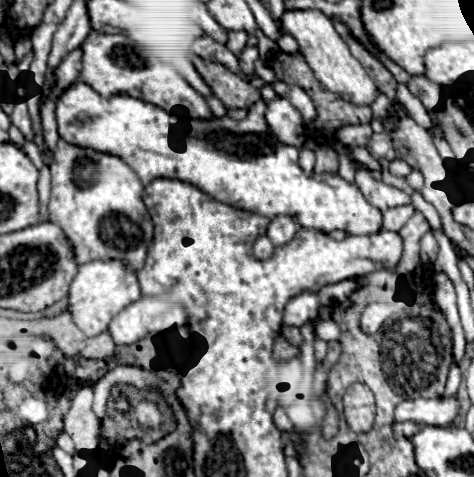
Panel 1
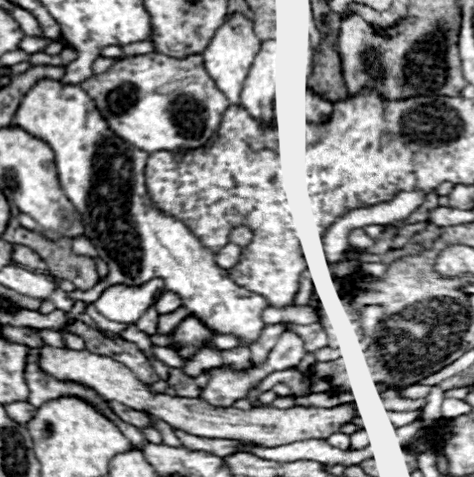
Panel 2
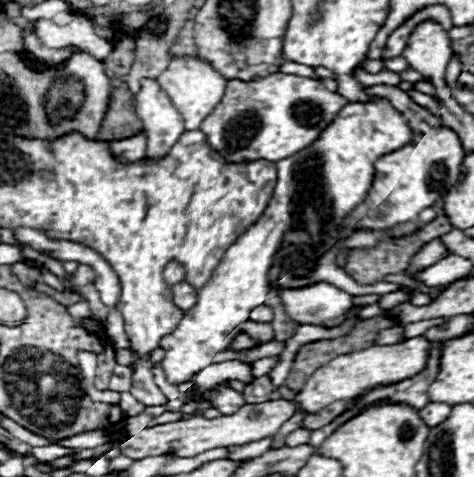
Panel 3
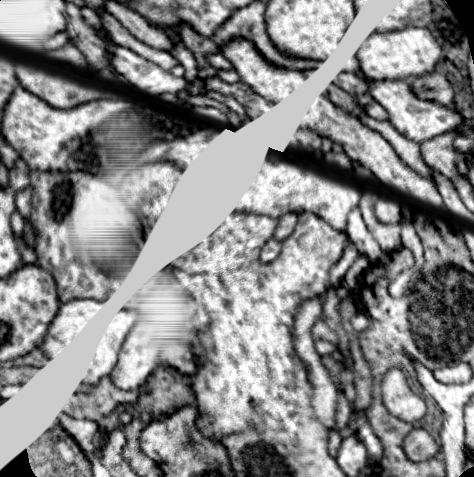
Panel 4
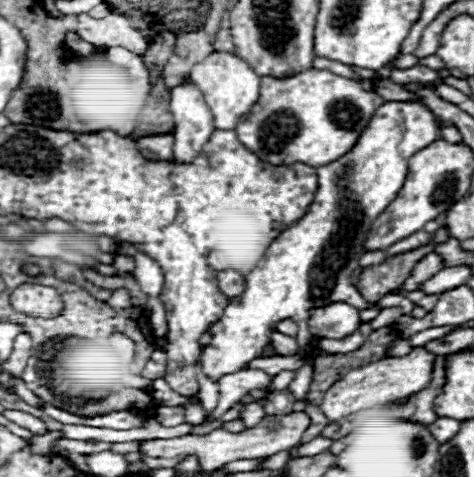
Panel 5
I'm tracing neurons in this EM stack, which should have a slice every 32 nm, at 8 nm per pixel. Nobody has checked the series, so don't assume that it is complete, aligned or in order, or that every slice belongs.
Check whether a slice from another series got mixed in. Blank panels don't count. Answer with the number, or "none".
none

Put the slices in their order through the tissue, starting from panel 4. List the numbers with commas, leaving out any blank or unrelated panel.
4, 2, 3, 5, 1

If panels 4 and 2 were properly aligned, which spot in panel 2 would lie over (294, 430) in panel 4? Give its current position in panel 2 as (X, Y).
(407, 166)

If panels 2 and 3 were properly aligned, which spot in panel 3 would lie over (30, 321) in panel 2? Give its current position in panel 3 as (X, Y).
(436, 313)

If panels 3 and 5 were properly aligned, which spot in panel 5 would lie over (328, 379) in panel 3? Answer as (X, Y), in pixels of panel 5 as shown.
(344, 391)

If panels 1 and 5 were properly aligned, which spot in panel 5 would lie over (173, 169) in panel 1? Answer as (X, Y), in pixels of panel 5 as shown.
(323, 199)

